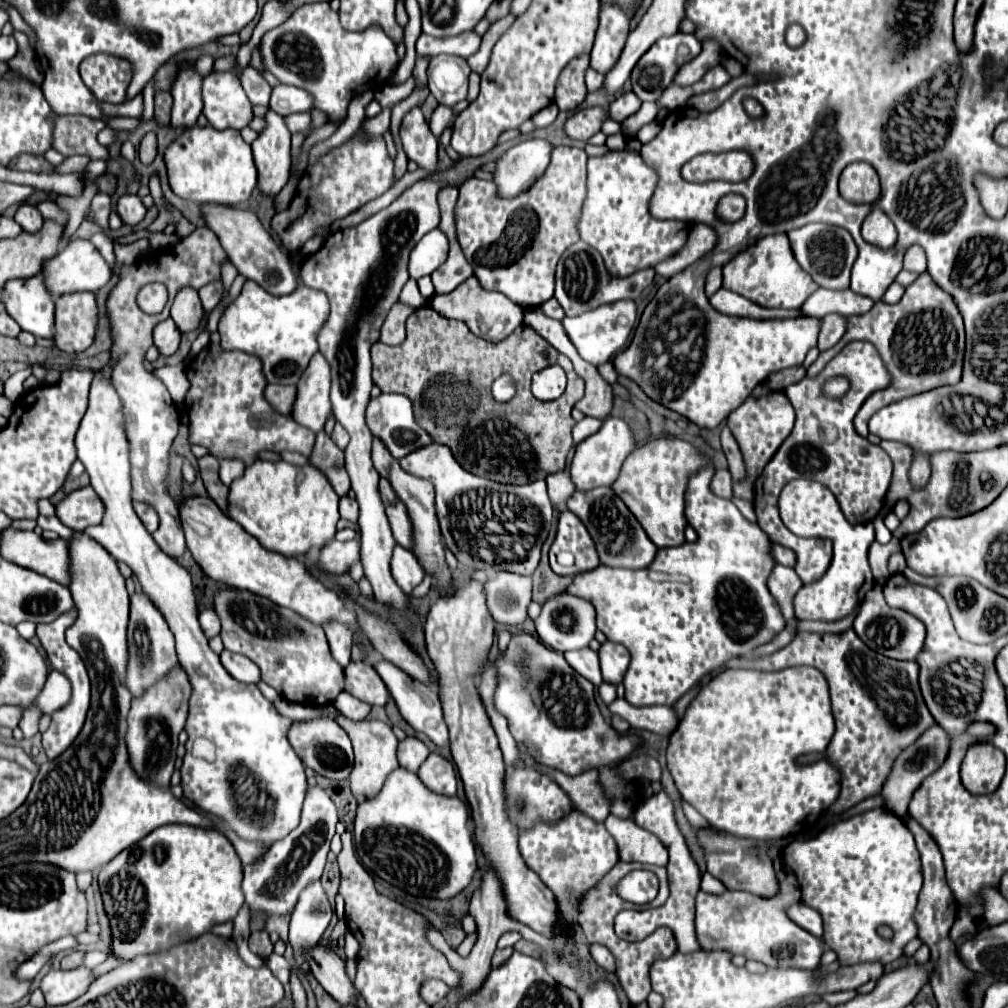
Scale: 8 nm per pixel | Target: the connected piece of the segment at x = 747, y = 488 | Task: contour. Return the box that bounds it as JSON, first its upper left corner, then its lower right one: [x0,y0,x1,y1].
[726,391,794,499]

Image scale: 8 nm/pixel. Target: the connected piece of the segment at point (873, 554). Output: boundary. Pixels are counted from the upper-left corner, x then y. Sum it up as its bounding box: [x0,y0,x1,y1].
[868,537,900,583]

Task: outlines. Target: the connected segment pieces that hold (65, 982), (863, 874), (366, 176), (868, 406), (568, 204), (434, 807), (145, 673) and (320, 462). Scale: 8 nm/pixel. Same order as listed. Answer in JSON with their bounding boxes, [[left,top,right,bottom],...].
[[40,967,94,1007],[782,807,922,965],[272,139,394,249],[808,273,964,437],[456,147,588,307],[354,767,476,899],[128,593,178,697],[310,431,350,497]]

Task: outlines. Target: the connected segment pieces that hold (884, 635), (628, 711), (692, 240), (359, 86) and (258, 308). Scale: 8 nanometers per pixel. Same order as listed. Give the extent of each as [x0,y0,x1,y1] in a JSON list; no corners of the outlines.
[[854,585,926,661],[608,699,678,735],[654,223,718,279],[260,3,400,121],[218,281,328,385]]

